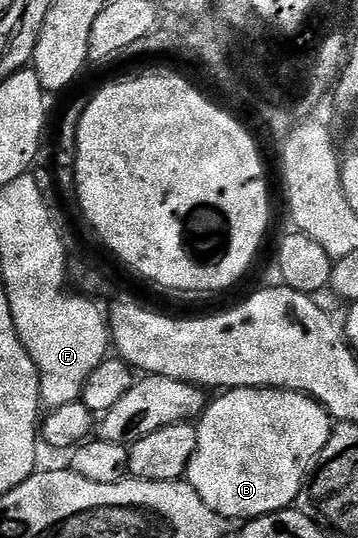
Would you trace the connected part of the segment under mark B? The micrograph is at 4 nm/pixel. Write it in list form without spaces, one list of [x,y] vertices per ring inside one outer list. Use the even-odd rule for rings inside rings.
[[[232,388],[215,396],[218,397],[215,400],[213,397],[207,403],[200,419],[197,421],[196,450],[186,467],[184,477],[186,483],[192,486],[192,490],[196,490],[196,494],[200,494],[204,506],[208,506],[218,516],[230,522],[233,522],[233,520],[238,520],[237,522],[254,520],[258,516],[267,516],[273,512],[279,512],[291,507],[297,501],[302,485],[305,484],[311,468],[317,464],[319,454],[324,450],[324,446],[328,446],[328,438],[332,431],[330,413],[326,411],[321,402],[313,400],[311,396],[306,396],[302,392],[289,392],[283,388]]]

